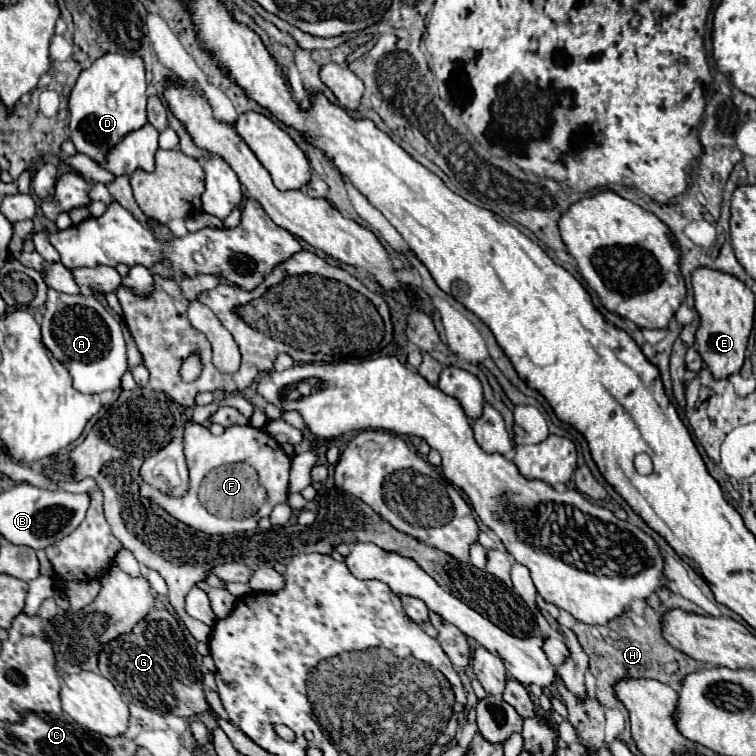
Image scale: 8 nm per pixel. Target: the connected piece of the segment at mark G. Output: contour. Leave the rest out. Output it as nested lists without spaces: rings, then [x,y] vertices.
[[[167,610],[149,612],[131,634],[119,636],[105,644],[99,654],[101,674],[133,704],[141,704],[157,714],[175,714],[191,718],[209,712],[203,694],[201,668],[183,636],[183,630]]]

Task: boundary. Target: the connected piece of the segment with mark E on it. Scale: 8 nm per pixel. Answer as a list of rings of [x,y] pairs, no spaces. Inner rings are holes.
[[[711,268],[693,270],[693,290],[695,308],[701,316],[701,326],[695,334],[695,348],[701,354],[703,362],[709,366],[713,378],[729,378],[731,374],[741,370],[745,360],[747,340],[753,328],[755,294],[735,276]]]

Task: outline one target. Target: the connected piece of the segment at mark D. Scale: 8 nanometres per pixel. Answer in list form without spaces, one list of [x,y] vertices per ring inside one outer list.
[[[105,54],[85,68],[69,96],[69,140],[75,144],[75,150],[103,164],[115,144],[147,124],[145,88],[145,68],[139,56]]]

